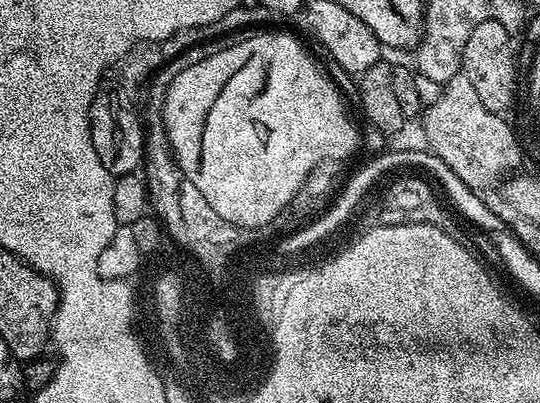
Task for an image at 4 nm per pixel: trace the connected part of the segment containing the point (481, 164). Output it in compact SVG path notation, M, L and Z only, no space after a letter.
M461 72L447 80L442 85L441 95L437 100L422 109L421 121L426 131L428 149L441 158L470 188L482 190L487 186L500 183L508 175L508 169L518 159L514 141L510 141L505 134L505 119L482 105L481 98L474 92L469 78Z

